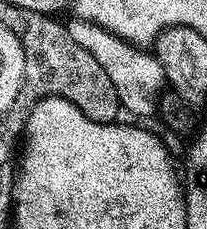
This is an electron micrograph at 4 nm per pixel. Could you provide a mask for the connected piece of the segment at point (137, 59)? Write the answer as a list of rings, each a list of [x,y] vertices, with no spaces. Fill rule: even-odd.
[[[77,17],[71,18],[71,20],[66,23],[66,28],[68,33],[72,33],[72,41],[76,41],[76,45],[88,49],[92,53],[92,57],[96,57],[96,61],[100,61],[100,66],[104,68],[104,73],[108,73],[112,86],[116,89],[116,97],[121,110],[125,114],[127,111],[130,115],[153,116],[158,106],[158,96],[162,93],[166,83],[164,69],[161,68],[157,57],[139,44],[121,39],[116,33],[112,33],[92,21]]]

